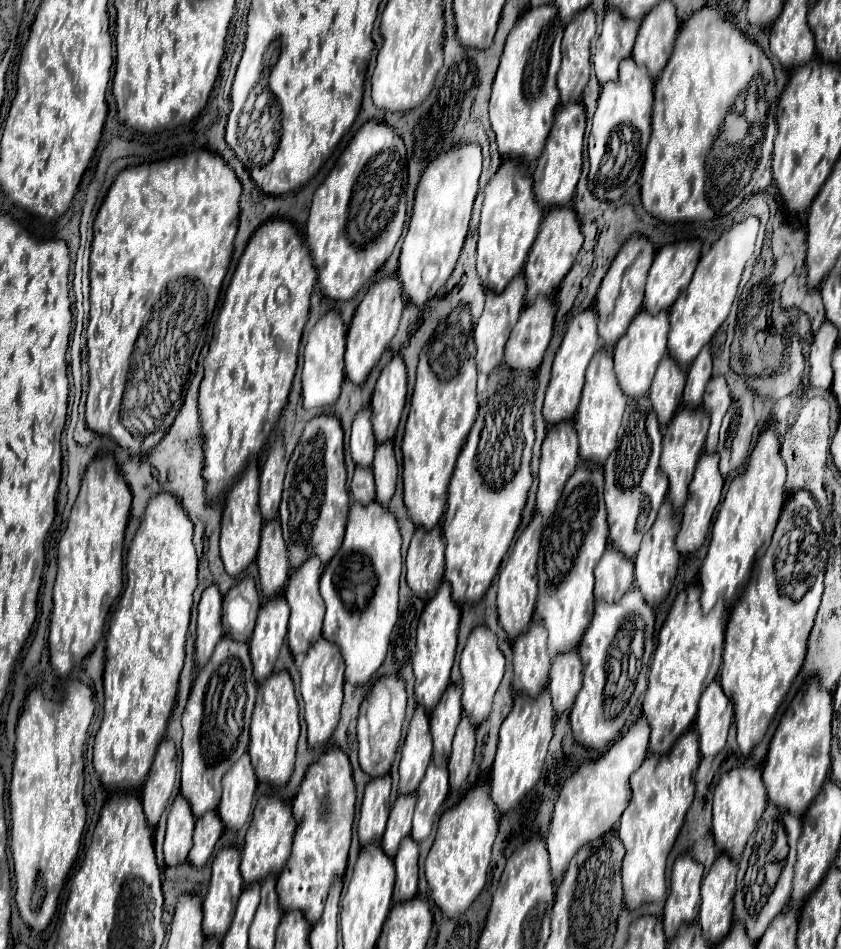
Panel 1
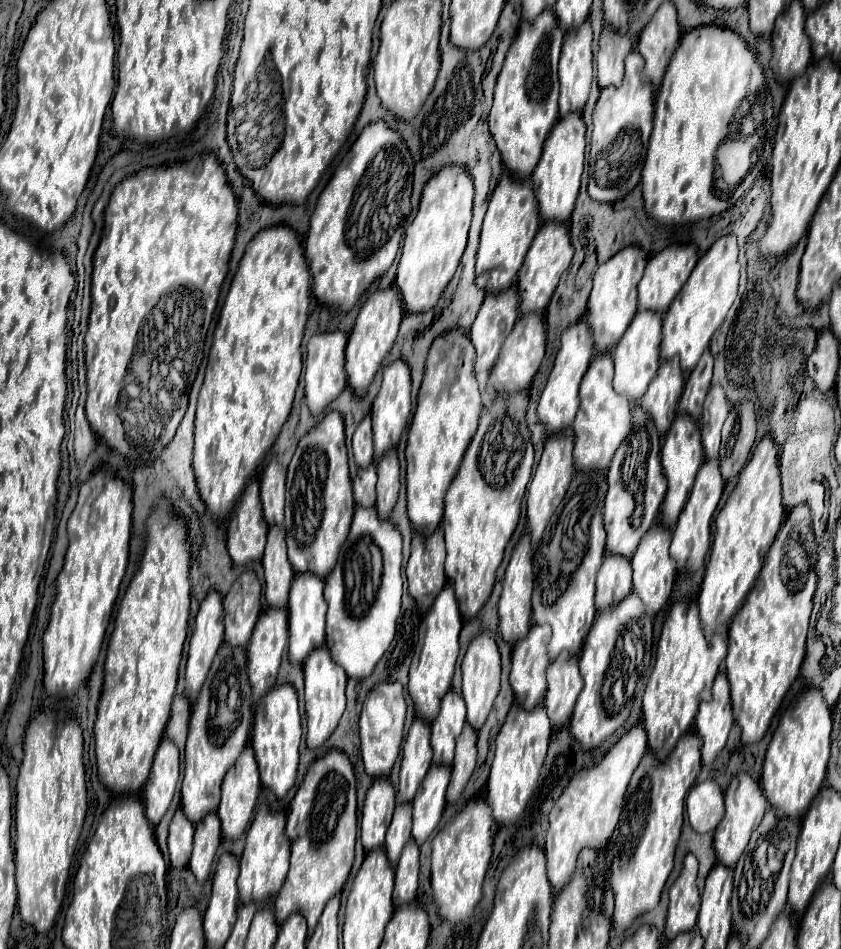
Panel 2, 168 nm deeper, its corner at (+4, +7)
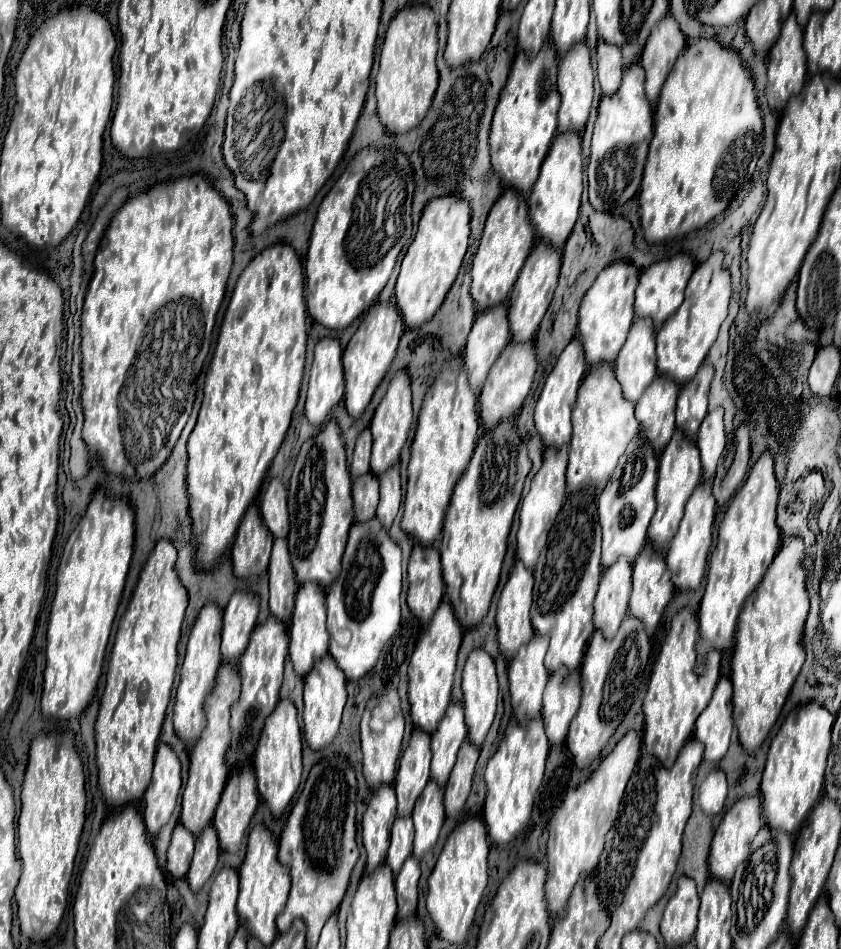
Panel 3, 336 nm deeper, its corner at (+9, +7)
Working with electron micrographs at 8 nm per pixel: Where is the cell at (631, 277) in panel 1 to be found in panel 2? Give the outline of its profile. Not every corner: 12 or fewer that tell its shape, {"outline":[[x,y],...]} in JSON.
{"outline":[[647,251],[605,261],[587,305],[595,349],[611,351],[637,313]]}

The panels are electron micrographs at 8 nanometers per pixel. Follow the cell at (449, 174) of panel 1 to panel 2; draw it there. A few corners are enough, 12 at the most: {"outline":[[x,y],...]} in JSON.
{"outline":[[473,179],[425,183],[395,279],[409,313],[435,307],[467,245]]}

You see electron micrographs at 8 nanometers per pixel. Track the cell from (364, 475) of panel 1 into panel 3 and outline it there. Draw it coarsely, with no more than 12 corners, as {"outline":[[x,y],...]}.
{"outline":[[378,477],[352,483],[356,523],[370,521],[378,507]]}

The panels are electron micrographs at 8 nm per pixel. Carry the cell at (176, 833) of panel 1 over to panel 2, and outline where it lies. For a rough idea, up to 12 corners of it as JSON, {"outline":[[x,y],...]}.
{"outline":[[175,811],[169,825],[169,863],[185,869],[193,849],[193,823]]}

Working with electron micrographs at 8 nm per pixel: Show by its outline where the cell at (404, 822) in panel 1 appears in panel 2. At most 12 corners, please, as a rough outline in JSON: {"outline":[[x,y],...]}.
{"outline":[[411,803],[397,805],[385,835],[391,865],[411,839]]}

